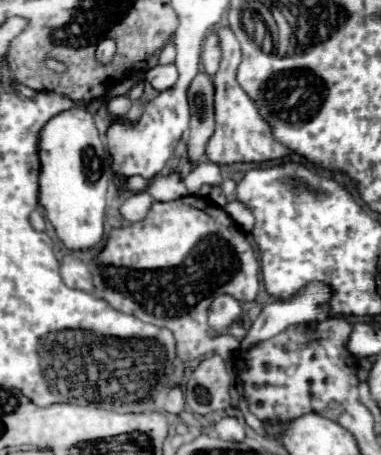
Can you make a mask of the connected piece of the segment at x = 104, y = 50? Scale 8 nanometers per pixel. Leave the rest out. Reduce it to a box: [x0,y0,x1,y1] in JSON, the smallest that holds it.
[96,38,116,64]

